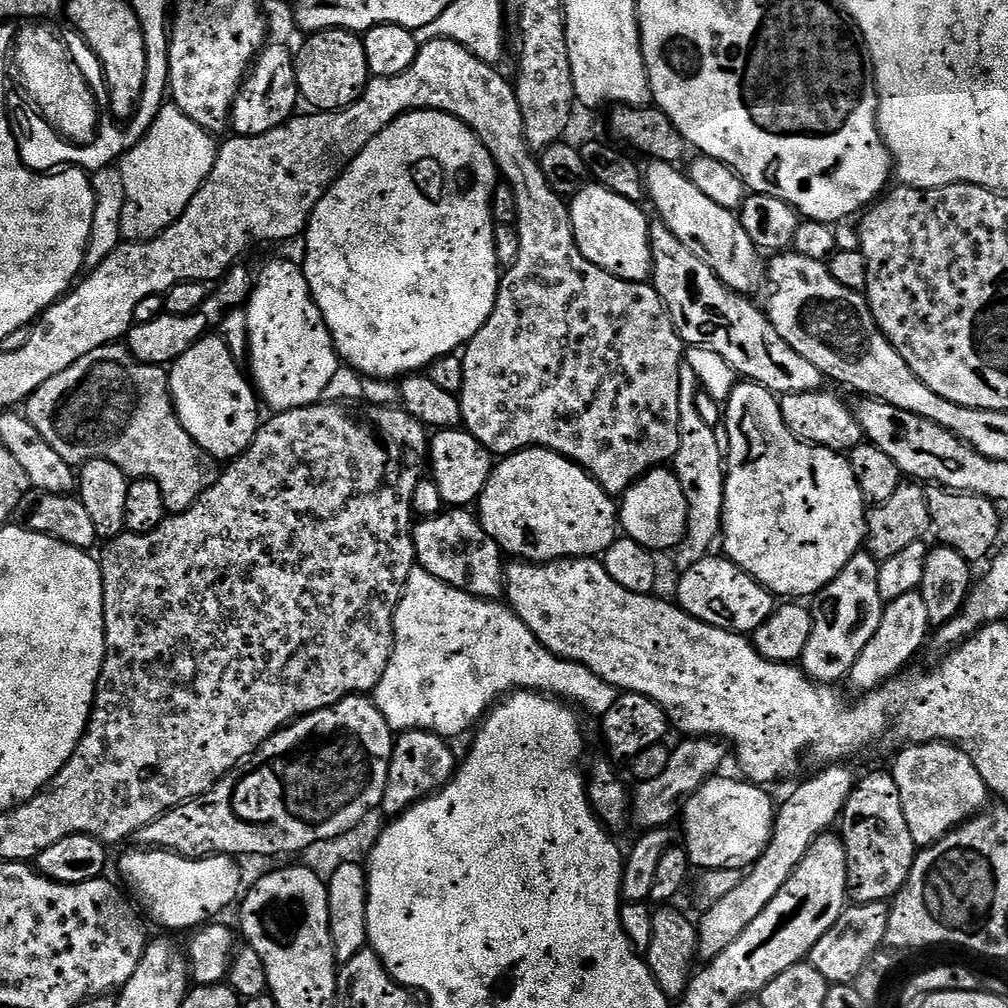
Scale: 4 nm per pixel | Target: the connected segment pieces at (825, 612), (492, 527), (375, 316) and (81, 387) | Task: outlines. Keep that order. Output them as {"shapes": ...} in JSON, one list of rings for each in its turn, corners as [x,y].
{"shapes":[[[[861,550],[846,562],[846,566],[825,588],[810,600],[812,629],[810,640],[800,655],[798,664],[806,675],[821,684],[835,685],[849,675],[858,662],[858,654],[866,650],[866,642],[874,638],[878,622],[882,622],[885,600],[878,594],[878,561],[866,550]]],[[[525,448],[522,452],[515,452],[513,456],[503,457],[493,467],[490,478],[486,482],[486,486],[482,490],[478,501],[478,519],[480,525],[486,530],[486,534],[490,538],[494,538],[494,542],[500,548],[501,553],[508,552],[520,562],[531,562],[534,564],[546,564],[549,560],[566,560],[569,558],[596,558],[604,553],[607,548],[618,539],[618,504],[613,497],[602,490],[602,486],[597,480],[593,480],[580,465],[573,460],[567,460],[564,456],[560,456],[557,452],[552,452],[549,448]]],[[[407,112],[390,126],[370,138],[366,146],[348,163],[348,167],[334,183],[324,189],[324,196],[314,206],[312,217],[308,219],[306,237],[308,249],[304,252],[302,267],[304,277],[310,286],[310,294],[330,330],[336,344],[336,355],[347,367],[360,373],[361,377],[374,380],[395,381],[427,369],[438,358],[459,353],[469,340],[482,330],[486,318],[490,316],[498,294],[502,269],[496,263],[492,219],[492,192],[498,183],[496,164],[483,142],[458,118],[445,112]]],[[[120,342],[90,350],[90,354],[78,358],[70,370],[54,374],[50,382],[42,382],[26,401],[26,415],[34,430],[38,430],[38,434],[42,434],[68,464],[79,466],[88,460],[105,460],[114,462],[114,466],[132,480],[158,482],[164,507],[172,514],[188,509],[202,493],[214,486],[222,471],[214,457],[202,451],[190,434],[186,434],[176,417],[172,391],[168,388],[168,372],[161,365],[138,362]]]]}

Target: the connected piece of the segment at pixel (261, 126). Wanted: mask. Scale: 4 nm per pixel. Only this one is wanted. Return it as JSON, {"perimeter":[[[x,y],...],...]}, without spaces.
{"perimeter":[[[271,44],[261,48],[232,103],[230,128],[237,136],[266,134],[288,123],[297,111],[296,104],[301,103],[293,49],[284,44]]]}

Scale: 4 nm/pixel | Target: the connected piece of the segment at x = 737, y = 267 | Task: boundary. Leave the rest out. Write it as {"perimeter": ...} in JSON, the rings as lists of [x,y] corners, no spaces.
{"perimeter":[[[654,160],[647,166],[642,172],[644,191],[660,215],[659,223],[665,224],[690,254],[702,258],[725,286],[741,294],[751,293],[751,288],[762,280],[762,253],[750,242],[750,234],[742,230],[739,215],[731,208],[718,206],[718,202],[710,202],[677,165]]]}

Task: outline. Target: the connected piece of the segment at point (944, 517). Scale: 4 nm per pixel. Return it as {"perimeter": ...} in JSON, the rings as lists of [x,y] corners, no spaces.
{"perimeter":[[[932,486],[924,493],[928,513],[932,519],[931,531],[945,548],[958,550],[962,558],[970,562],[987,561],[997,547],[996,539],[1000,536],[1000,512],[993,501],[974,492],[954,492],[939,486]]]}

